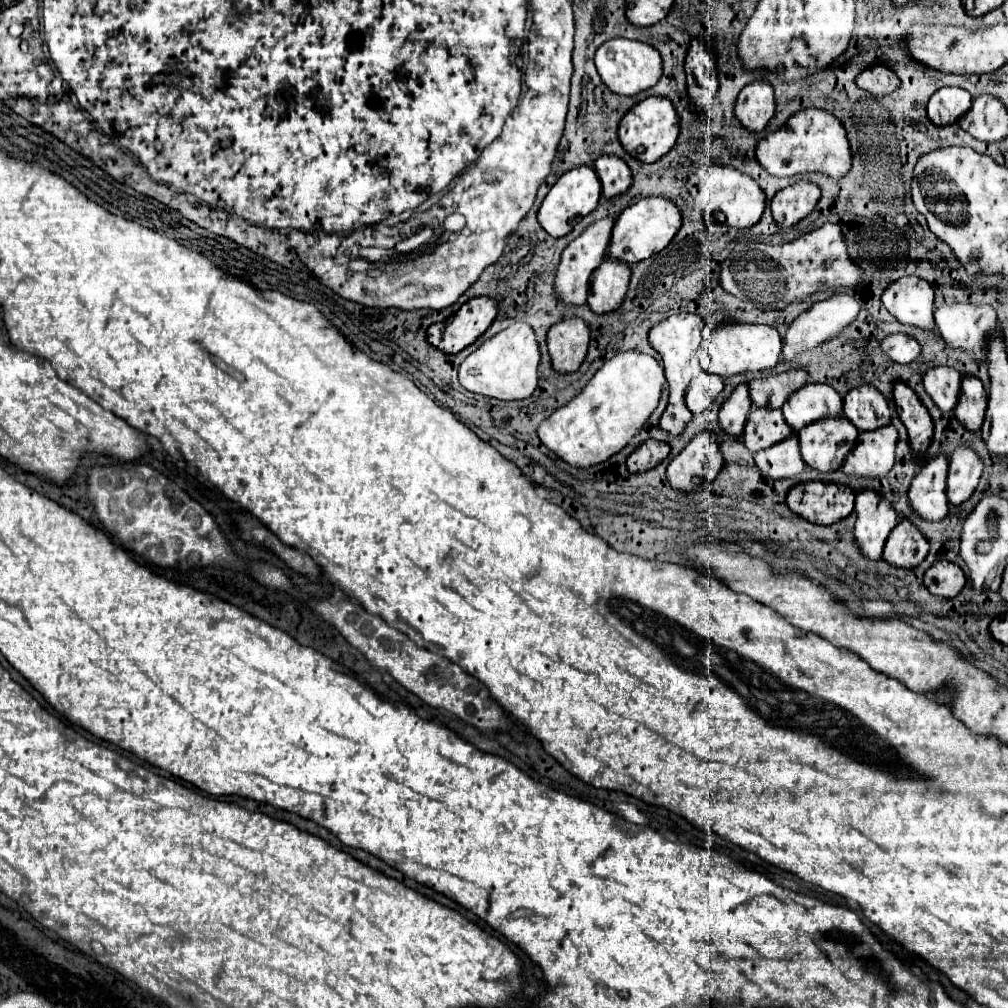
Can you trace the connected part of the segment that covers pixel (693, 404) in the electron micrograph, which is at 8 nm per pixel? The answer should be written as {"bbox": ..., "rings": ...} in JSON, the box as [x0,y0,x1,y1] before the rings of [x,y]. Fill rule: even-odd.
{"bbox":[686,371,722,413],"rings":[[[698,371],[692,381],[690,387],[686,389],[686,405],[692,413],[702,413],[710,407],[710,403],[716,399],[716,395],[722,391],[722,379],[708,375],[704,371]]]}

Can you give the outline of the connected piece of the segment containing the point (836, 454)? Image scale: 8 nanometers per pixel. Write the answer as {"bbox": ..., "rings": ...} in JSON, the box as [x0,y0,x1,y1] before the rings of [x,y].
{"bbox":[798,417,858,471],"rings":[[[822,417],[822,421],[814,421],[814,425],[806,425],[806,429],[798,431],[800,437],[800,453],[802,459],[818,471],[834,471],[842,465],[848,451],[854,447],[858,429],[846,417]]]}

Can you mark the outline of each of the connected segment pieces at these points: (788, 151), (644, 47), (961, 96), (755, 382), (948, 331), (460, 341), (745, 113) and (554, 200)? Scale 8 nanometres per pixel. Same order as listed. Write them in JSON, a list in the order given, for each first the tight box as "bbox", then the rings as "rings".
[{"bbox":[756,107,850,177],"rings":[[[806,107],[796,111],[786,127],[768,133],[756,143],[758,163],[776,177],[792,177],[804,171],[822,171],[832,177],[842,177],[850,169],[850,147],[842,123],[828,111],[818,107]]]},{"bbox":[596,37,662,95],"rings":[[[612,37],[610,41],[606,41],[604,45],[598,47],[596,51],[596,69],[602,77],[602,81],[620,95],[636,95],[648,87],[652,87],[660,75],[662,75],[662,59],[660,53],[642,41],[634,41],[634,39],[624,39],[624,37]]]},{"bbox":[928,87,972,125],"rings":[[[942,87],[928,101],[928,117],[936,125],[950,125],[970,109],[972,95],[960,87]]]},{"bbox":[748,369,808,407],"rings":[[[790,369],[784,373],[758,375],[748,381],[750,399],[756,407],[782,407],[788,395],[808,383],[806,369]]]},{"bbox":[934,305,998,363],"rings":[[[942,305],[934,311],[934,321],[948,345],[964,349],[972,359],[984,363],[984,337],[998,325],[992,305]]]},{"bbox":[428,297,498,353],"rings":[[[474,297],[466,301],[446,323],[434,323],[428,329],[428,341],[444,353],[458,353],[490,327],[496,313],[498,303],[492,297]]]},{"bbox":[736,81,774,131],"rings":[[[754,81],[746,85],[736,101],[738,121],[752,131],[762,131],[772,119],[774,109],[774,87],[768,81]]]},{"bbox":[538,165,602,237],"rings":[[[580,165],[578,169],[570,169],[566,173],[562,173],[562,177],[552,185],[548,195],[544,197],[544,201],[542,201],[540,209],[538,209],[538,223],[552,237],[564,237],[566,233],[572,231],[572,227],[584,215],[588,215],[598,205],[600,193],[602,193],[602,185],[600,185],[598,175],[596,175],[594,169],[590,169],[588,165]]]}]

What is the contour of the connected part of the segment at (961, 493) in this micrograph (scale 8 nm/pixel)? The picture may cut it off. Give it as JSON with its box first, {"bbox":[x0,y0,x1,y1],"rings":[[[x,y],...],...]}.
{"bbox":[948,447,984,505],"rings":[[[956,447],[950,455],[950,469],[948,469],[948,501],[954,505],[964,503],[972,491],[976,489],[984,471],[984,461],[972,447]]]}

